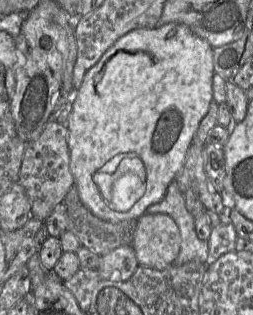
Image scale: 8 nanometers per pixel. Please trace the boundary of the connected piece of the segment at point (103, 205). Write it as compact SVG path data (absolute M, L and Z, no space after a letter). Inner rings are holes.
M167 23L153 29L139 28L128 32L85 73L81 86L72 96L74 102L67 122L67 143L74 184L82 203L92 214L112 223L138 220L150 205L163 199L168 185L183 166L199 124L207 114L210 102L214 100L214 73L213 47L186 25L179 23ZM120 153L136 155L146 170L145 192L133 207L125 212L111 210L93 181L94 173Z

